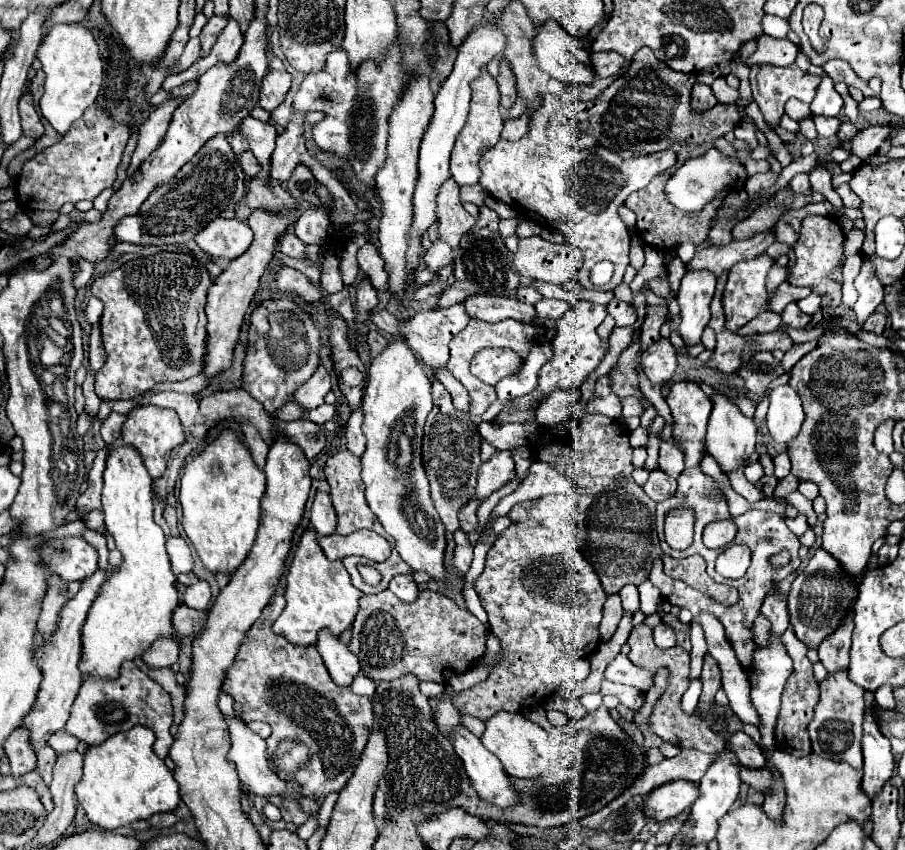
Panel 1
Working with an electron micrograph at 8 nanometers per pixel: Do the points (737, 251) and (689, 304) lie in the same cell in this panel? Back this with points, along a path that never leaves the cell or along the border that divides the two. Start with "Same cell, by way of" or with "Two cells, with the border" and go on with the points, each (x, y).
Two cells, with the border (685, 272), (707, 270), (713, 272), (717, 277)

